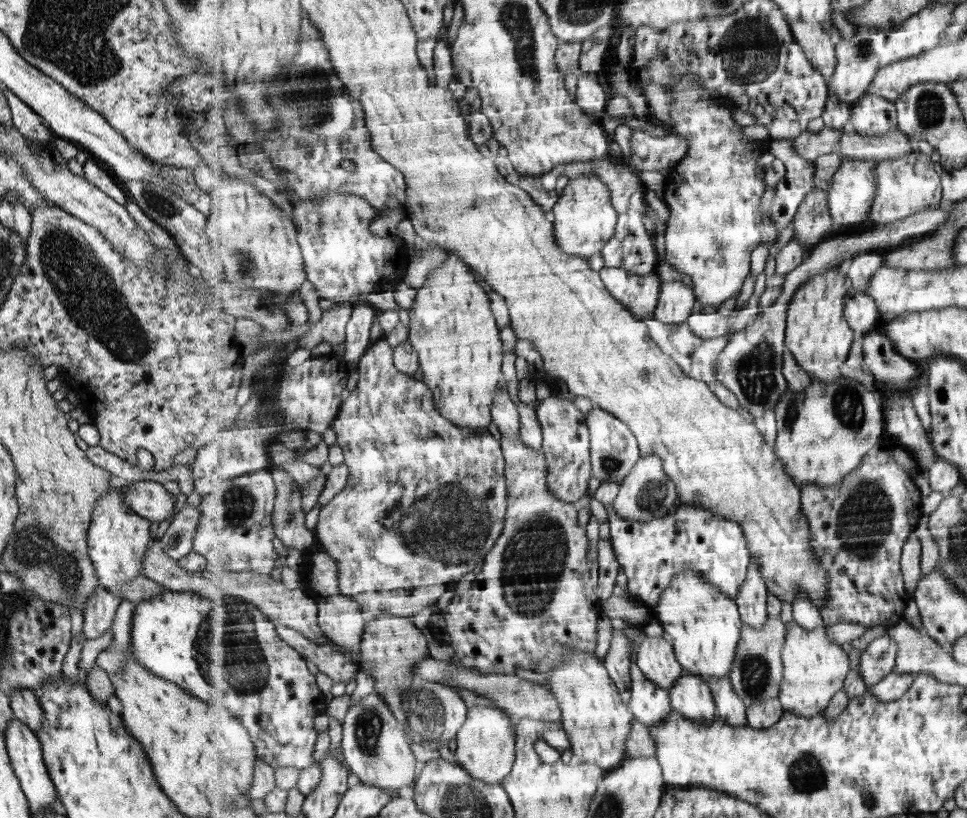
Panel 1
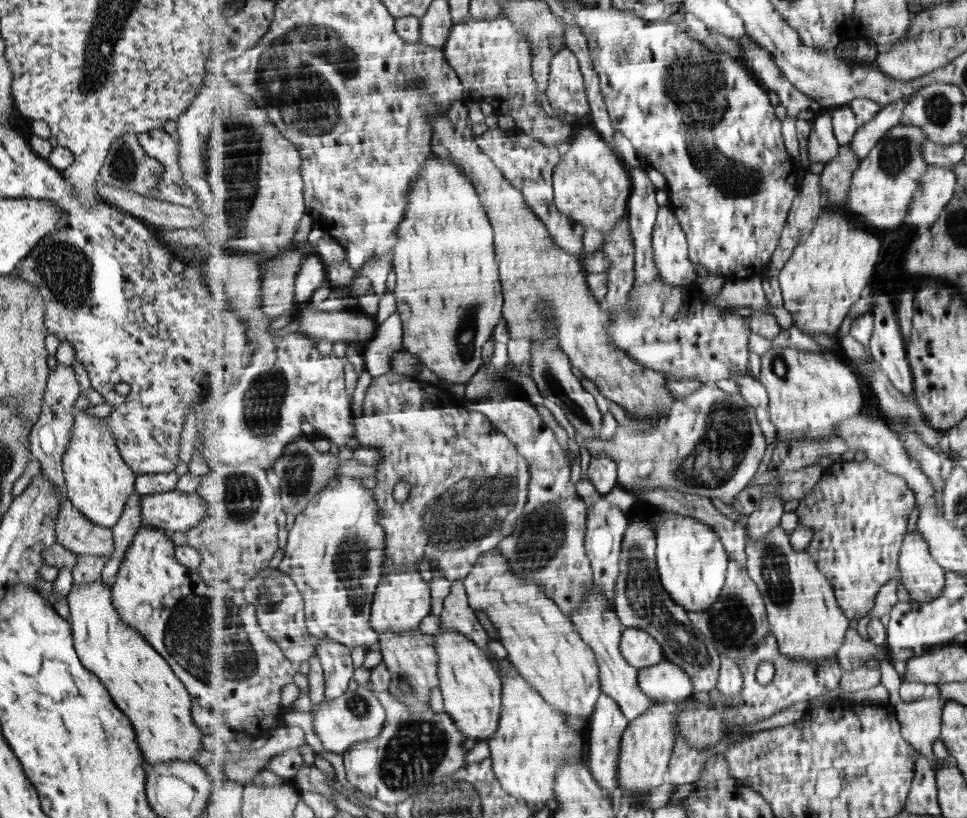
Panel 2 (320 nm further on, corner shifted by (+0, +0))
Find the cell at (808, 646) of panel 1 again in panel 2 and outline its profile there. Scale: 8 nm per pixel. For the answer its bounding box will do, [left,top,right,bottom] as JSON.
[746,525,850,662]

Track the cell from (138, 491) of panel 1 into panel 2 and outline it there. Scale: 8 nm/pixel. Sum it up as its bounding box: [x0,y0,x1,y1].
[139,489,206,534]

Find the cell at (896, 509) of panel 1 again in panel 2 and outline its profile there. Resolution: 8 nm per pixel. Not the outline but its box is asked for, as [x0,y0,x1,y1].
[795,459,918,620]

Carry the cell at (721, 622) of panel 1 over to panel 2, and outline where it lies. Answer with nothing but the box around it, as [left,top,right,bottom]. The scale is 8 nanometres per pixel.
[657,513,730,612]

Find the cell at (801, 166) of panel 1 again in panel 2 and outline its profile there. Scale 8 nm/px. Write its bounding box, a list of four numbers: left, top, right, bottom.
[807,111,842,163]

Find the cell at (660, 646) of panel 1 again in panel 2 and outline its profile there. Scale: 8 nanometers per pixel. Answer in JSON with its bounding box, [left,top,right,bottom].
[620,628,667,669]

